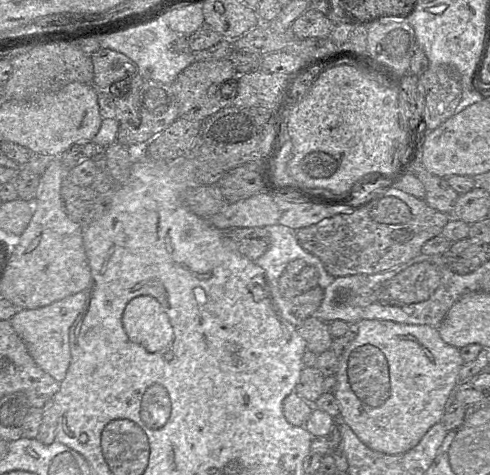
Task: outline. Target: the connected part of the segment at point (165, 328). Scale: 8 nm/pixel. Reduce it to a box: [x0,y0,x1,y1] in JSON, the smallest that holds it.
[122,296,173,353]

